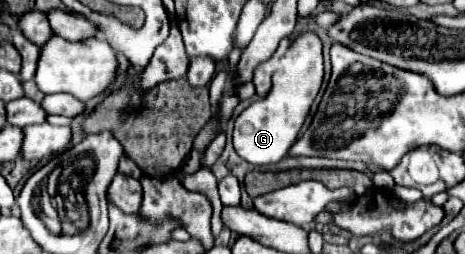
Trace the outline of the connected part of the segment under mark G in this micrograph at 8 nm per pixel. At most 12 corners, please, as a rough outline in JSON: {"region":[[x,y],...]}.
{"region":[[296,33],[270,93],[238,115],[236,153],[284,159],[322,87],[322,39]]}

